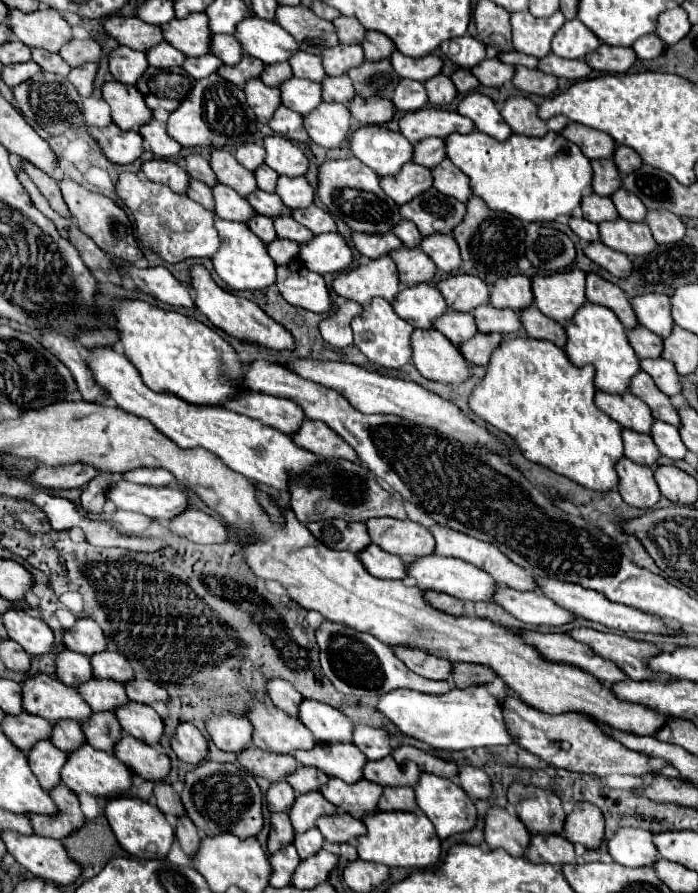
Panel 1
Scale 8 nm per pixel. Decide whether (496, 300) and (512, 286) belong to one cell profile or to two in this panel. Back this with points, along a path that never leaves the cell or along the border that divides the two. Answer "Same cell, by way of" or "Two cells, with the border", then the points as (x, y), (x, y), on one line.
Same cell, by way of (497, 295)

